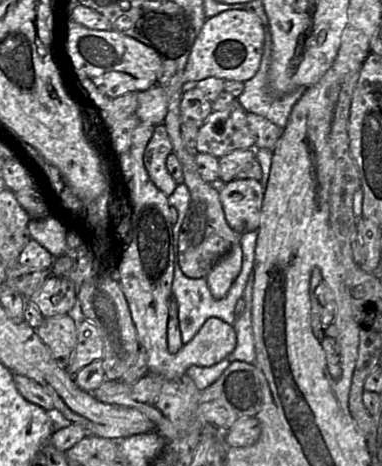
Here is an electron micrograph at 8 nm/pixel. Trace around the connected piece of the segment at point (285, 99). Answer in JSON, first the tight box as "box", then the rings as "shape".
{"box":[237,24,306,127],"shape":[[[269,24],[265,28],[264,49],[256,74],[244,82],[244,90],[237,98],[247,113],[264,117],[273,124],[284,127],[293,106],[306,88],[299,88],[282,97],[274,96],[268,86],[268,71],[271,62],[272,40]]]}

